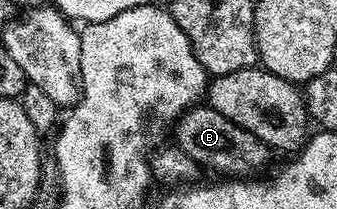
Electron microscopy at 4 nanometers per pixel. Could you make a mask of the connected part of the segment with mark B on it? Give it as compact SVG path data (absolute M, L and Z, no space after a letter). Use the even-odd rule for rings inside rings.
M199 102L186 109L178 117L172 131L173 143L180 150L184 150L188 158L195 160L203 169L215 168L218 172L226 172L222 174L230 178L242 178L247 174L257 173L254 171L264 167L266 159L272 156L271 149L264 142L260 142L256 134L248 134L248 130L236 126L236 122L228 122L224 114L220 114L206 102Z

